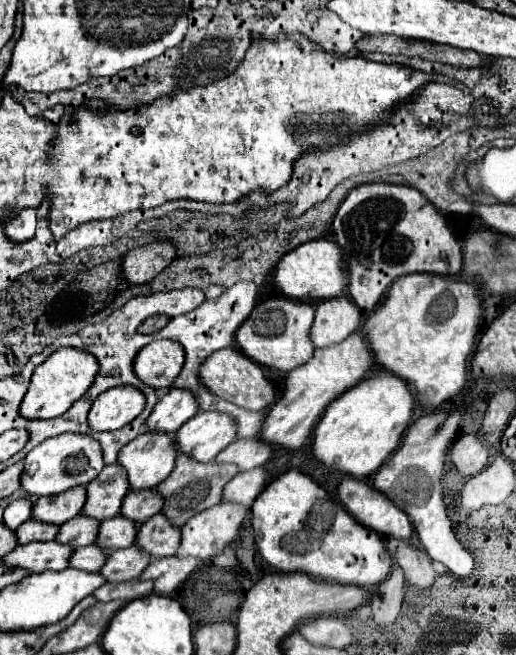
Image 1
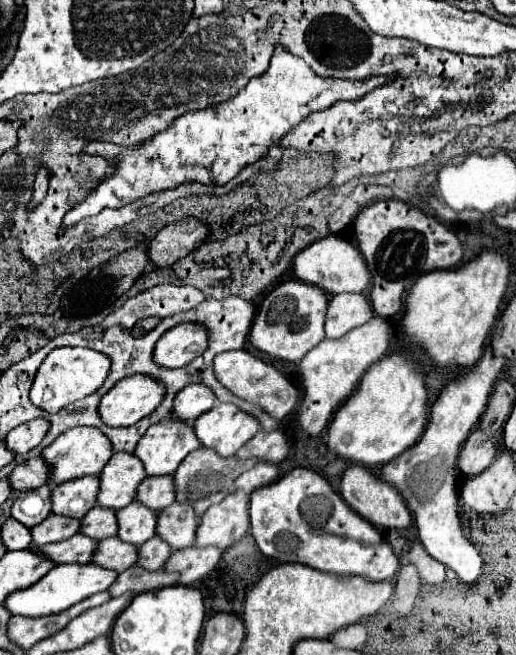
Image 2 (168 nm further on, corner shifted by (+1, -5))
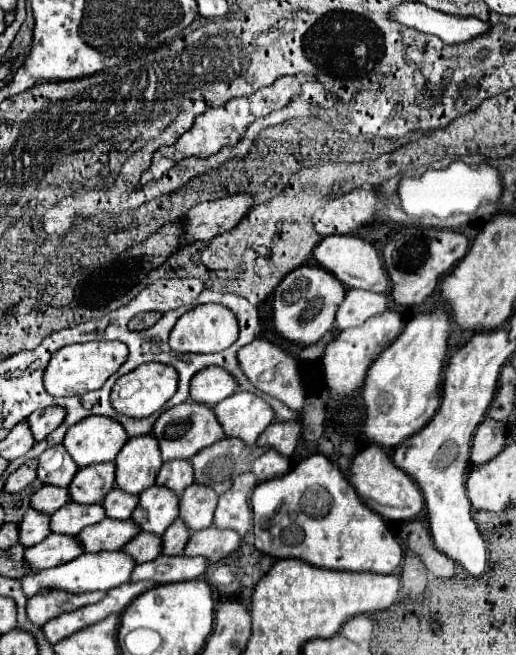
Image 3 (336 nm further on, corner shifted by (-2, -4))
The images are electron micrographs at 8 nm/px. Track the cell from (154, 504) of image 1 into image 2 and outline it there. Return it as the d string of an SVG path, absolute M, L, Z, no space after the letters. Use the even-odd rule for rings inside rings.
M147 477L137 487L137 501L153 511L163 511L175 501L171 477Z

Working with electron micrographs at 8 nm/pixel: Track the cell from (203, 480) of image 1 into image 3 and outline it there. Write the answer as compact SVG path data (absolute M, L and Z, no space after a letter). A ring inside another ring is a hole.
M224 438L192 458L194 482L212 486L222 494L232 486L236 474L250 472L252 462L264 452L266 448L248 446L240 438Z

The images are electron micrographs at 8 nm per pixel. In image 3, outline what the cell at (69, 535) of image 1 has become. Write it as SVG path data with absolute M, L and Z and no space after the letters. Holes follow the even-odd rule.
M112 488L112 490L108 492L108 496L104 498L102 506L106 508L106 516L118 518L118 520L128 520L130 514L134 512L138 500L140 500L140 498L134 496L134 494L126 494L126 492L122 492L120 488Z

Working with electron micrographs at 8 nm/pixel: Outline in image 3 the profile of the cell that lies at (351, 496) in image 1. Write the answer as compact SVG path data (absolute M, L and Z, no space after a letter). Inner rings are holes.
M380 446L364 448L350 466L350 484L358 496L384 520L412 520L424 508L424 498L418 484L398 466L394 466L390 454Z

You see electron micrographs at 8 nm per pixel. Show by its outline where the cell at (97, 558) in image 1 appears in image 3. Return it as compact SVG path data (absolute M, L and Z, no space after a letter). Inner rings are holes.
M142 532L124 546L124 552L128 552L138 564L154 560L162 554L162 538L158 534Z

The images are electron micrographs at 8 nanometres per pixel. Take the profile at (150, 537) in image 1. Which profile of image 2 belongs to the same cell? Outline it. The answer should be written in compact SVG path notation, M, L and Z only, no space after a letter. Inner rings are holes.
M173 503L159 513L155 535L163 539L173 551L177 551L193 545L195 529L197 517L193 513L193 507L189 507L189 503Z

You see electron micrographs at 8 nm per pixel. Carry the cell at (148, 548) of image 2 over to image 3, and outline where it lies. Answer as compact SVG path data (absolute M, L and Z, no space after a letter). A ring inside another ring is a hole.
M182 518L174 520L168 530L162 534L162 542L164 542L164 554L168 556L176 556L176 554L182 554L184 552L184 546L188 544L192 532L190 528L184 524Z

